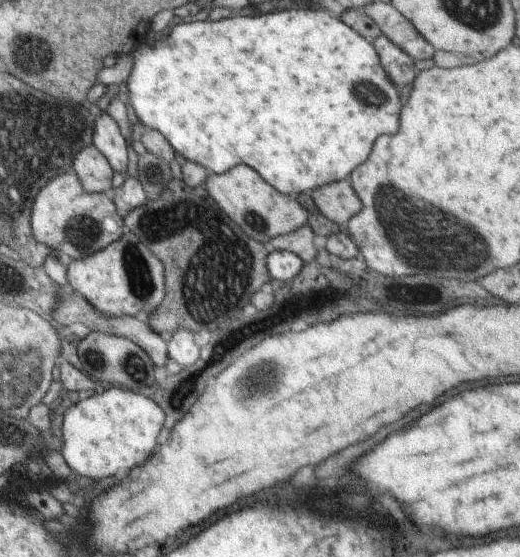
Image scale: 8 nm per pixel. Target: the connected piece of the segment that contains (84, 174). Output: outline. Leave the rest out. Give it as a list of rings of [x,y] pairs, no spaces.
[[[93,144],[84,147],[73,160],[73,171],[89,193],[109,193],[114,169]]]

